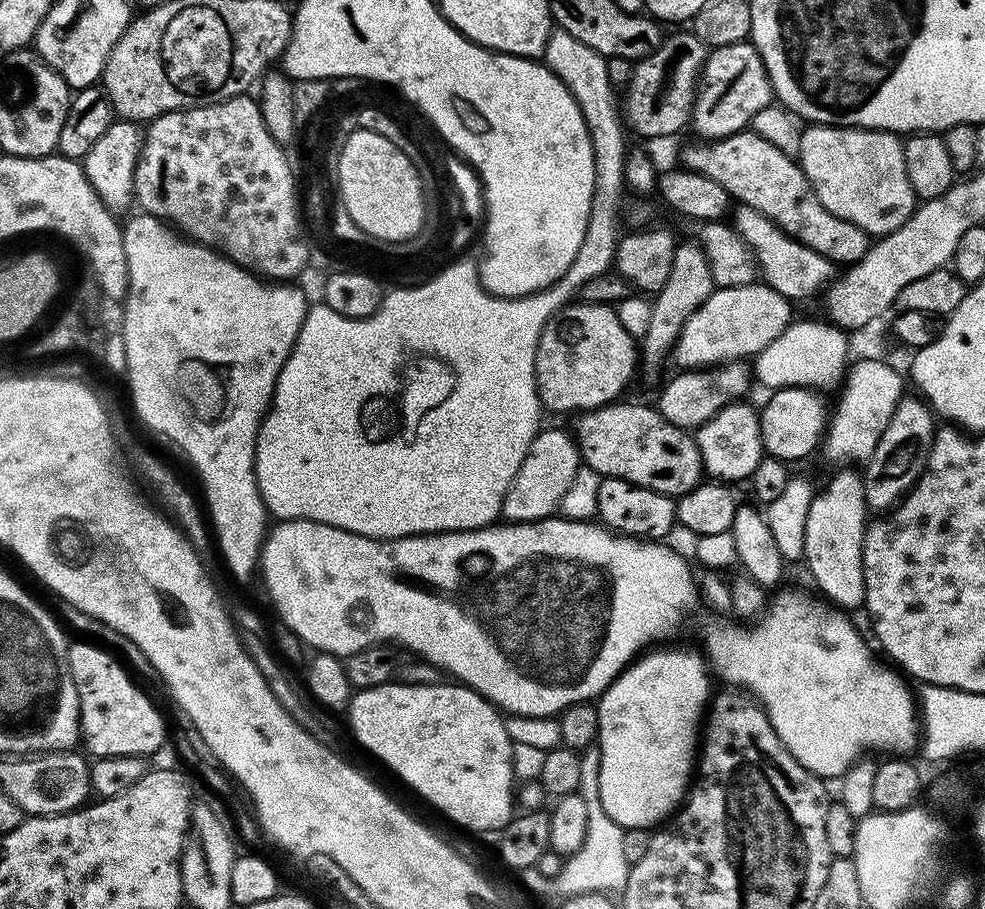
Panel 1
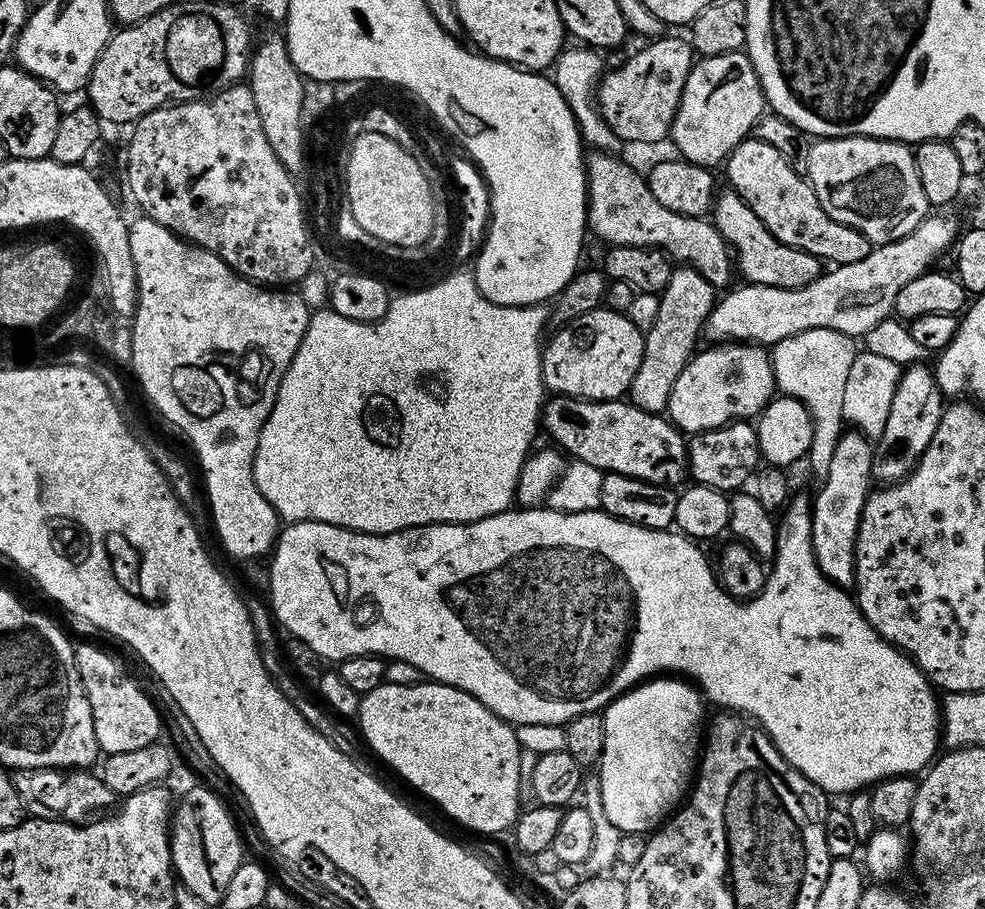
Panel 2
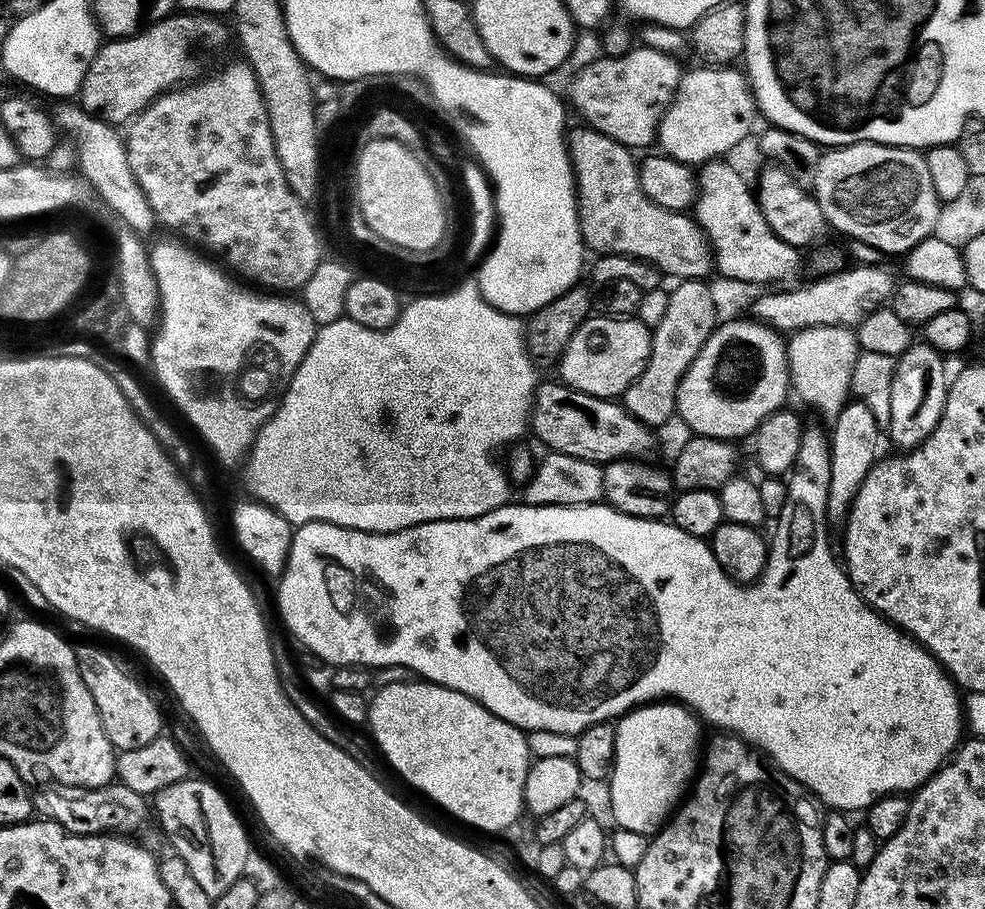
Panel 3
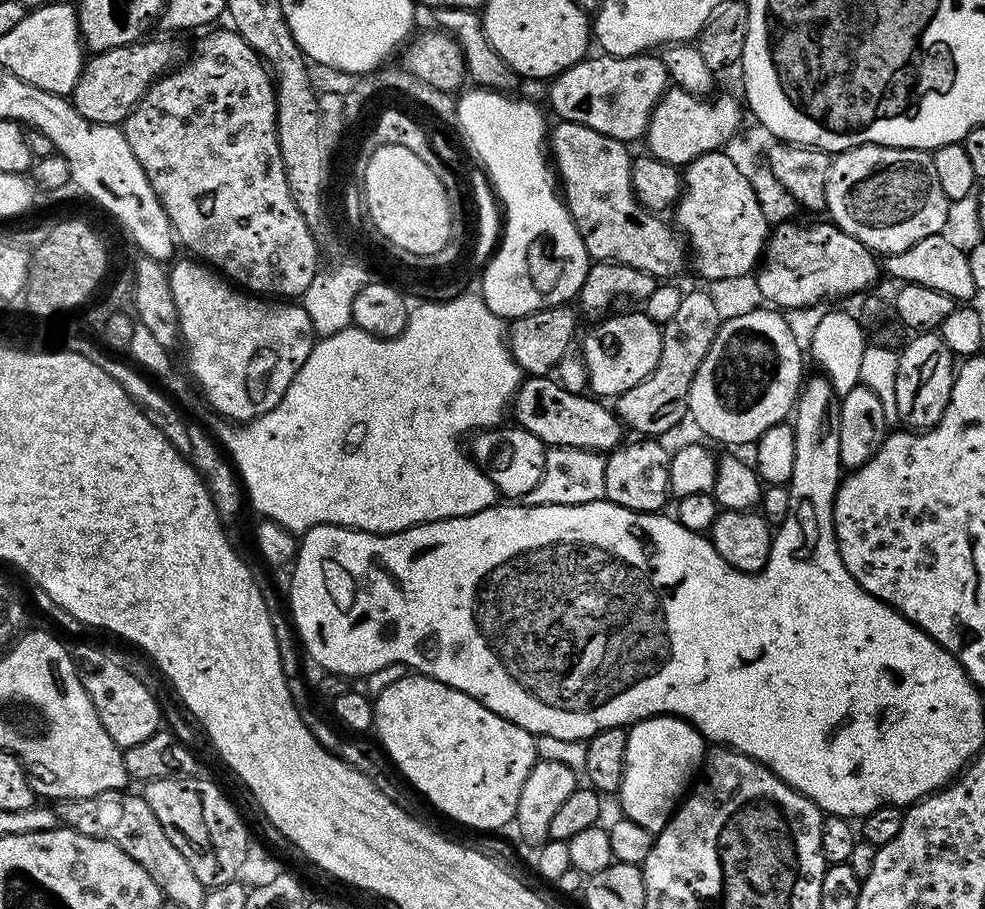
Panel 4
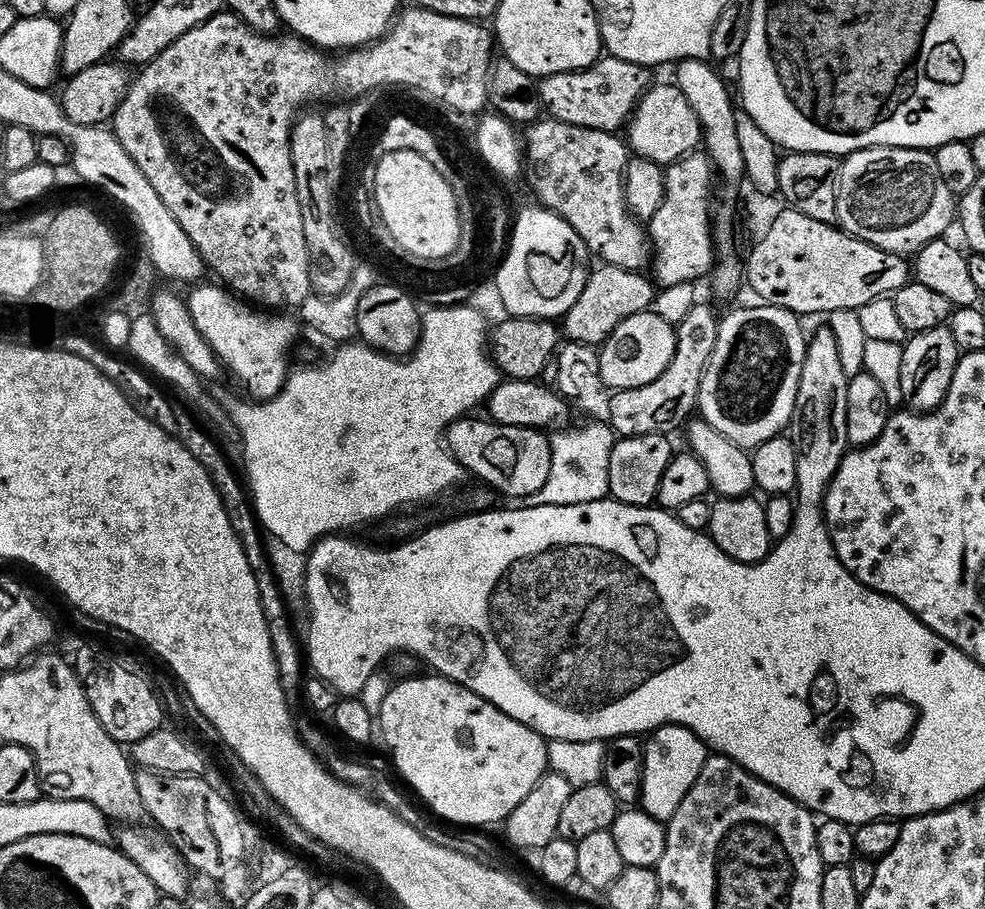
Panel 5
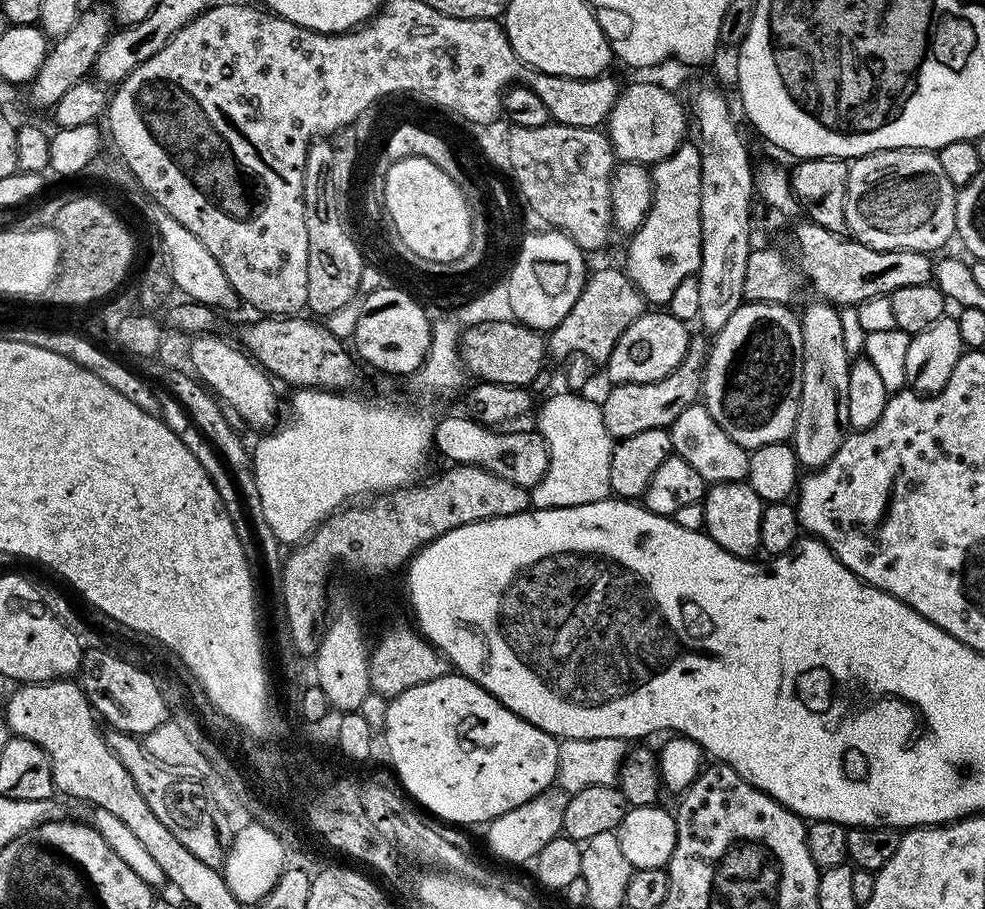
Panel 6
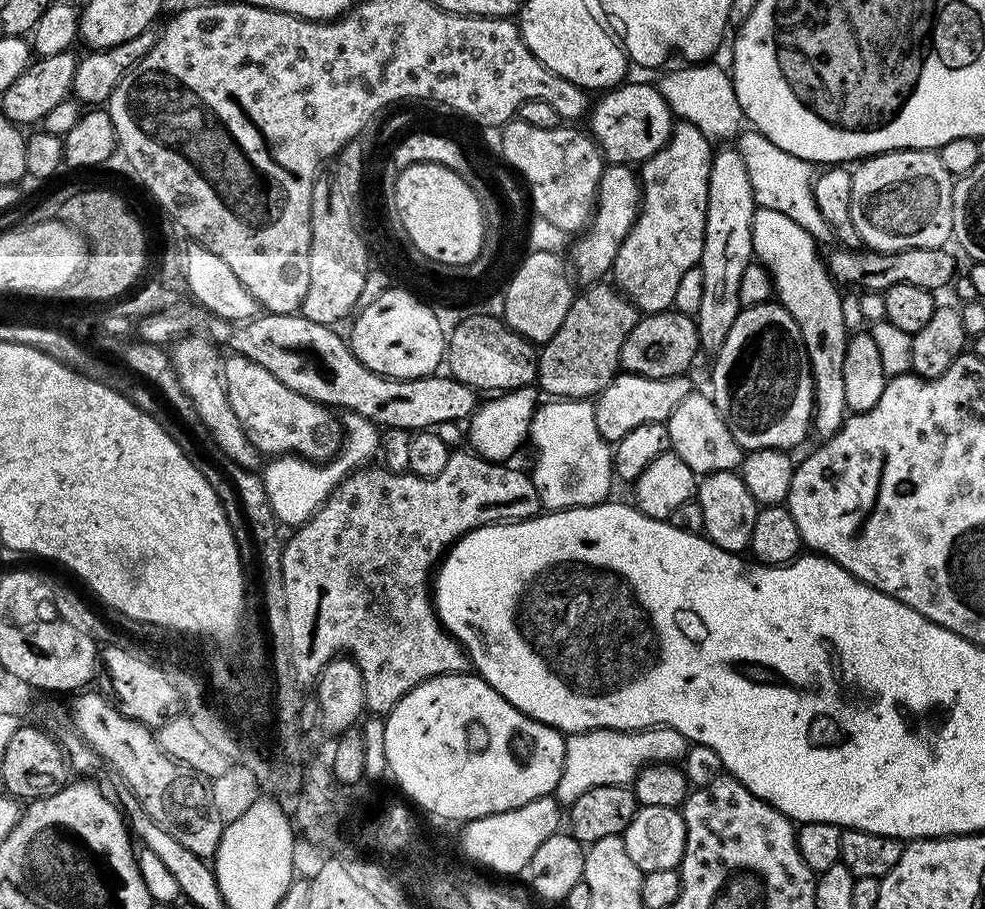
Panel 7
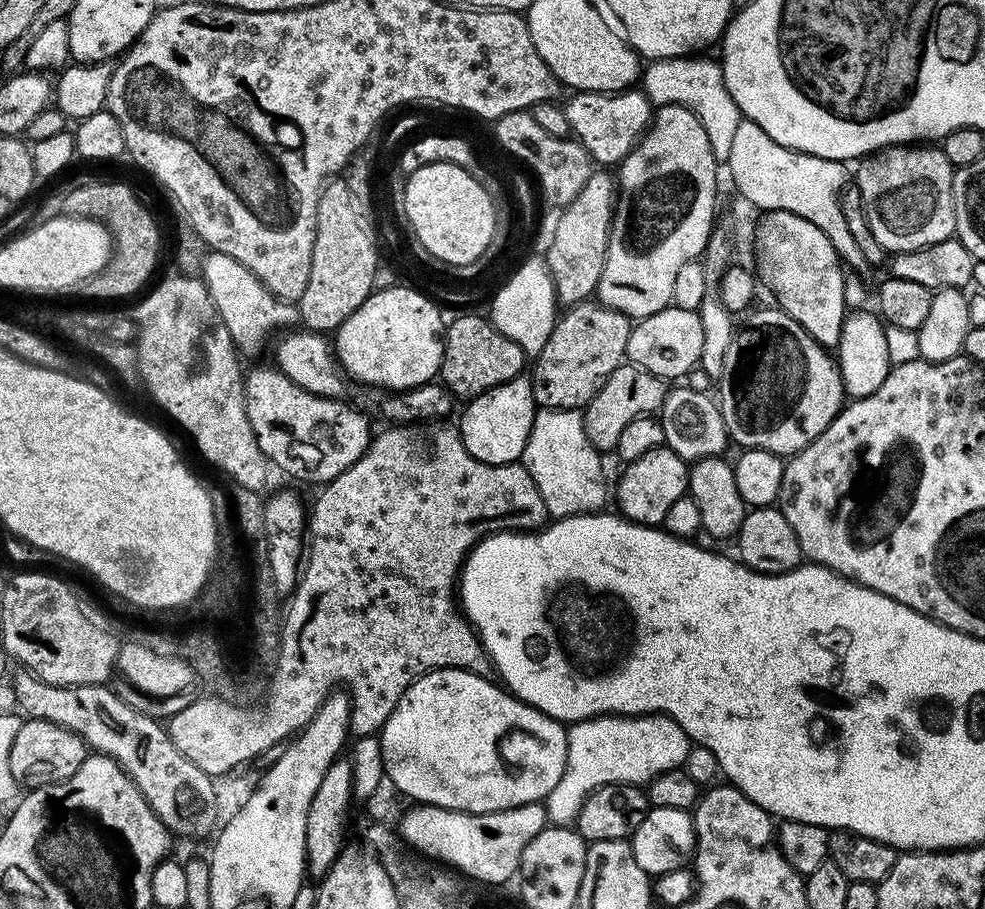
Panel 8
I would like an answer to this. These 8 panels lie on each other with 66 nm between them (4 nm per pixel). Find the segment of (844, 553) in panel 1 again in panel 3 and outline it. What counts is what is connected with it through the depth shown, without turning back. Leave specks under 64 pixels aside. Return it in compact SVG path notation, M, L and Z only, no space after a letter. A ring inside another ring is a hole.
M861 402L845 404L833 421L832 427L829 439L831 476L830 490L827 492L827 512L829 521L840 522L847 517L852 500L879 457L878 444L882 430L878 427L872 411Z

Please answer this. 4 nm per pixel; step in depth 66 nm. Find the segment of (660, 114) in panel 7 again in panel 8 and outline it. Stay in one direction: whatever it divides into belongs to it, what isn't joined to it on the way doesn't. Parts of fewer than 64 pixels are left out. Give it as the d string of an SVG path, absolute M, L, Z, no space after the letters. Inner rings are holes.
M625 90L615 94L576 92L573 97L569 104L563 105L571 135L580 141L600 166L616 166L628 157L628 151L640 141L654 115L654 105L640 90Z

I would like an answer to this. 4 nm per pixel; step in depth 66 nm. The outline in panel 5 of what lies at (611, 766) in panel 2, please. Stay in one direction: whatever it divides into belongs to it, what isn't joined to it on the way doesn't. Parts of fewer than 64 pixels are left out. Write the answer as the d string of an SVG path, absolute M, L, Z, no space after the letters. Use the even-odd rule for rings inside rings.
M664 724L643 741L644 765L640 779L639 807L656 820L666 822L678 810L678 802L686 798L686 790L694 786L698 770L706 762L710 749L691 730L681 724Z

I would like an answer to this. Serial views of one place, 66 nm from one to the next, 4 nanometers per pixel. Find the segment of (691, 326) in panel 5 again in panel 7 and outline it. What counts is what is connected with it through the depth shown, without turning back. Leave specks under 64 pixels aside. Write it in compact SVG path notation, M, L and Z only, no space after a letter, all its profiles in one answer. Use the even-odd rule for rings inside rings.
M621 371L608 385L595 397L596 413L594 422L598 426L598 434L609 442L626 438L630 430L643 424L665 423L674 406L682 402L682 398L693 391L694 384L688 381L687 375L665 376L656 380L653 376L635 376L632 372Z

